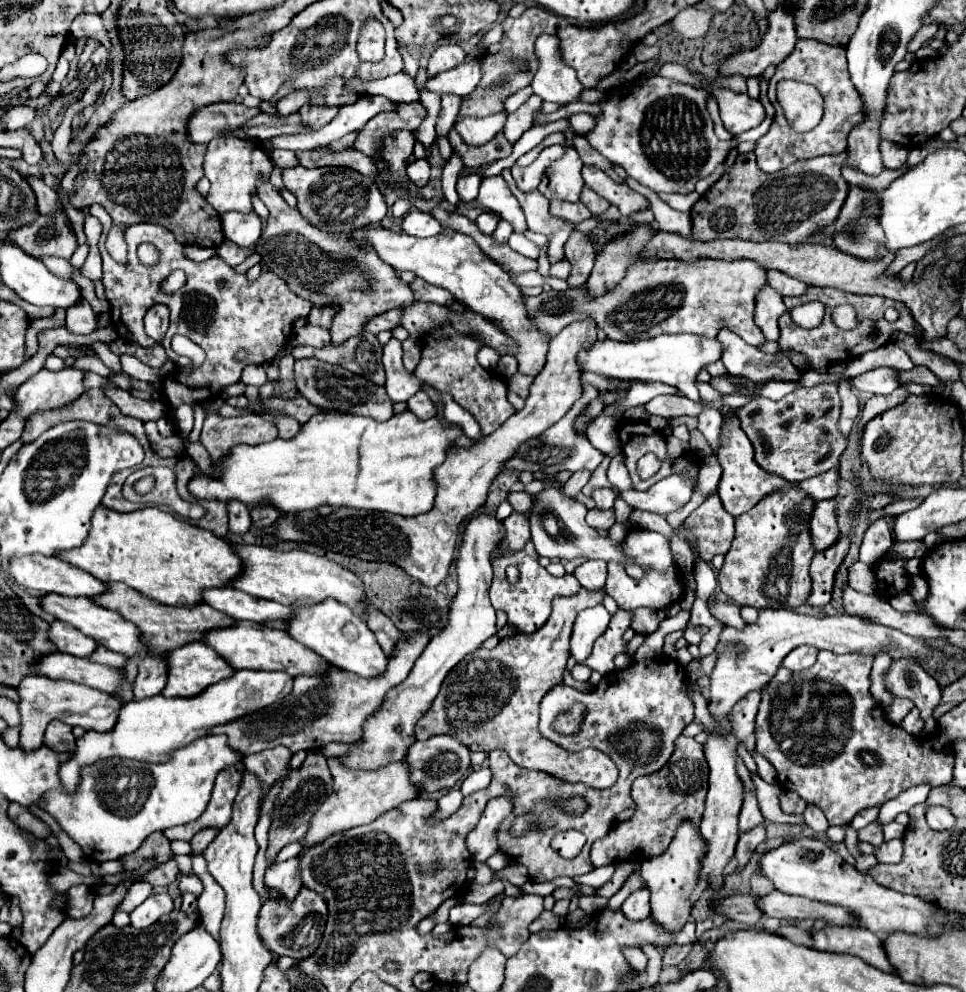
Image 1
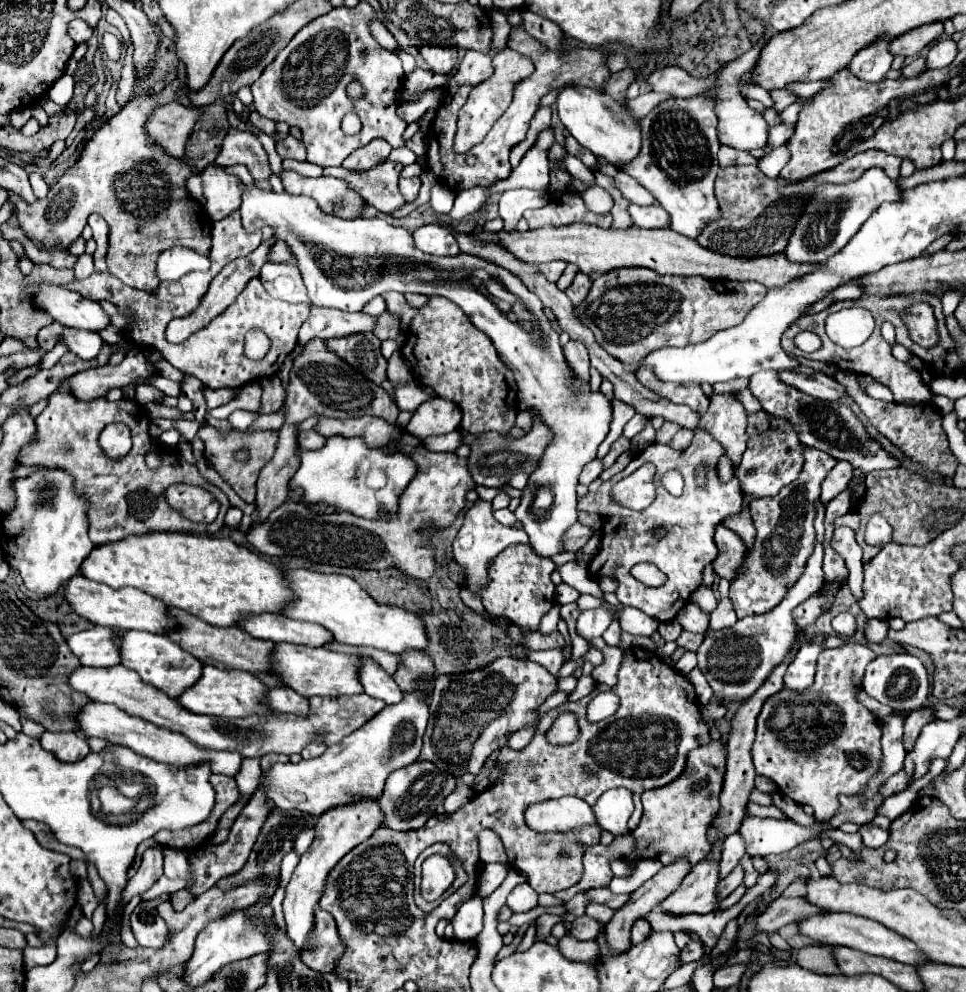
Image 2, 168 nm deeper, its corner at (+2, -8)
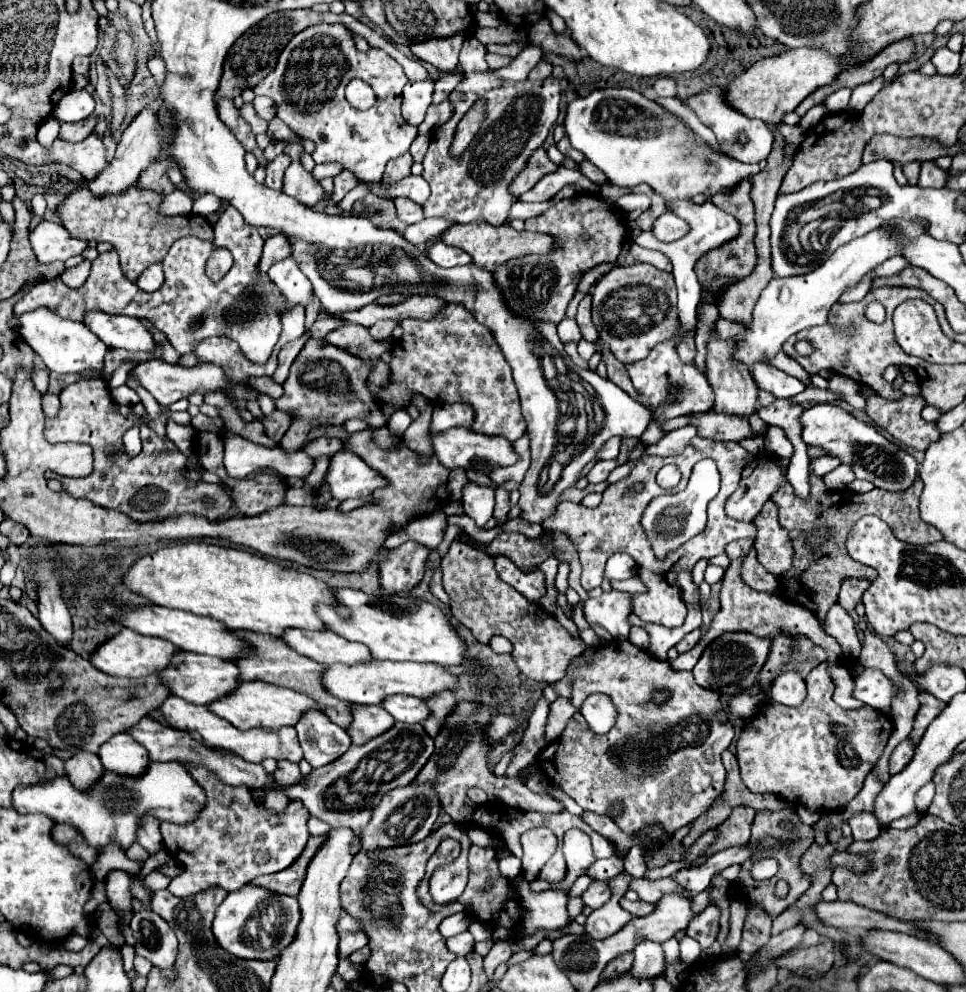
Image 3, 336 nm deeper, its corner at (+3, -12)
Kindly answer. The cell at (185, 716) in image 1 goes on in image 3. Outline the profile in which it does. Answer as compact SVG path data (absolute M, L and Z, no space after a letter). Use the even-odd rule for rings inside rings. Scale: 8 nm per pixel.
M306 711L296 723L298 739L304 749L304 759L312 767L322 767L340 757L352 743L348 733L332 723L324 713Z

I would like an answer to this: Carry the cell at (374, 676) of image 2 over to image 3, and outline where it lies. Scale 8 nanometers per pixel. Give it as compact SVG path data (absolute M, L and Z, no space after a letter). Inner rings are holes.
M392 695L386 697L382 707L402 723L422 723L424 717L428 717L428 707L418 697L410 695Z

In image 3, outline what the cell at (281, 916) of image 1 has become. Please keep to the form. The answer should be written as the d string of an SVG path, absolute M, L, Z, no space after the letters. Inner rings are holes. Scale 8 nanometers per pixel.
M342 913L340 919L338 919L338 925L336 925L336 931L338 931L338 937L340 937L340 943L338 943L338 957L340 959L346 959L350 957L354 951L362 949L366 943L368 943L368 937L366 933L360 929L358 921L354 921L350 915Z

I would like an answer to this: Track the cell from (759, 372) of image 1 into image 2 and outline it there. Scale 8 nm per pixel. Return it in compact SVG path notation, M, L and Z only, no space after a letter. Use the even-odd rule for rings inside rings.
M777 371L755 373L751 377L751 393L759 399L759 403L767 413L773 413L775 417L787 417L793 429L797 429L799 441L807 447L821 449L839 461L841 459L849 461L855 469L863 473L897 469L901 465L899 459L895 459L891 453L881 449L881 445L865 431L865 425L861 423L861 419L843 401L817 401L815 397L809 397L797 391L795 387L781 383L777 377Z

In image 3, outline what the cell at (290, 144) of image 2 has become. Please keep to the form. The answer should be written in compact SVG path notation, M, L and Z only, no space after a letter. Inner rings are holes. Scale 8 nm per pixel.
M282 153L282 155L278 155L274 161L270 161L268 165L266 165L266 181L264 181L264 185L266 187L272 187L272 189L276 189L276 191L280 191L282 189L282 177L284 177L284 171L286 171L286 167L290 165L290 157L286 155L286 153Z

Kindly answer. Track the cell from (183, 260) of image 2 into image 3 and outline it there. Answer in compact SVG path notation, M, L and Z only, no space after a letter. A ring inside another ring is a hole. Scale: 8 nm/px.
M154 263L154 265L150 265L140 277L138 277L138 281L136 281L136 285L140 287L140 289L144 289L144 291L158 291L160 287L162 287L162 283L164 283L164 265L162 263Z

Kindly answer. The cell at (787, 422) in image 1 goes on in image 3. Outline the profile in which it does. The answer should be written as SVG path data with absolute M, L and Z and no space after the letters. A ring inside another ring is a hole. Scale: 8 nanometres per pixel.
M764 453L756 469L740 481L740 487L728 499L726 513L742 521L752 521L766 499L770 499L786 483L788 479L784 467L778 463L778 457L772 453Z

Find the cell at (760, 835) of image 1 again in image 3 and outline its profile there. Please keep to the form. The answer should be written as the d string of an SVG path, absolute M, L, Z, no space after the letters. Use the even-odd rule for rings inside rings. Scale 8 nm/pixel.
M710 903L702 913L698 913L690 921L686 933L688 933L688 937L692 937L692 939L698 941L698 945L700 945L702 951L706 951L716 941L718 919L720 919L720 909L714 903Z

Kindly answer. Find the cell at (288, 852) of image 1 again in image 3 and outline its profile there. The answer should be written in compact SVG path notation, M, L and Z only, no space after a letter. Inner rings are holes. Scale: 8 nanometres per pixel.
M310 817L308 819L308 833L314 837L314 835L326 835L328 833L328 825L324 823L324 821L320 821L320 819L316 819L316 817Z

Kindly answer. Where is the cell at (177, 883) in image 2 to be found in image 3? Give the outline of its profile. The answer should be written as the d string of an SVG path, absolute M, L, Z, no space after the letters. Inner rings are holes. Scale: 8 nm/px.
M188 769L188 771L196 779L196 783L206 791L208 799L194 823L188 823L188 825L160 823L160 833L162 833L164 845L172 847L172 841L174 841L180 849L176 857L184 857L184 863L192 863L192 867L186 867L166 887L172 895L186 897L186 895L198 893L200 889L206 889L210 885L220 885L226 891L236 891L236 889L240 889L240 885L246 885L254 877L264 875L264 873L278 873L278 871L286 869L288 865L292 865L292 861L296 861L296 857L302 853L302 849L310 837L308 829L306 829L308 811L300 803L296 803L296 801L288 803L286 811L276 815L272 811L266 811L262 805L256 805L250 797L248 789L224 785L224 783L216 781L216 777L212 777L212 773L208 773L206 769Z

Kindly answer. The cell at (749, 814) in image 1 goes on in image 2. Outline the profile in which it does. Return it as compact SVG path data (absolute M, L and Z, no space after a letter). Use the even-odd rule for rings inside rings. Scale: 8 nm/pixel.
M739 833L729 835L721 845L721 879L727 877L739 863L739 859L745 855L745 843Z

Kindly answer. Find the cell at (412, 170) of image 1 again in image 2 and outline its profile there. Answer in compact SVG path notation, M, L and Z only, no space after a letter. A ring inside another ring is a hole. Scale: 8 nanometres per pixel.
M411 177L411 179L401 179L399 181L399 191L401 191L401 195L403 195L403 199L407 203L411 203L411 201L417 199L419 187L421 187L421 179L419 177Z

